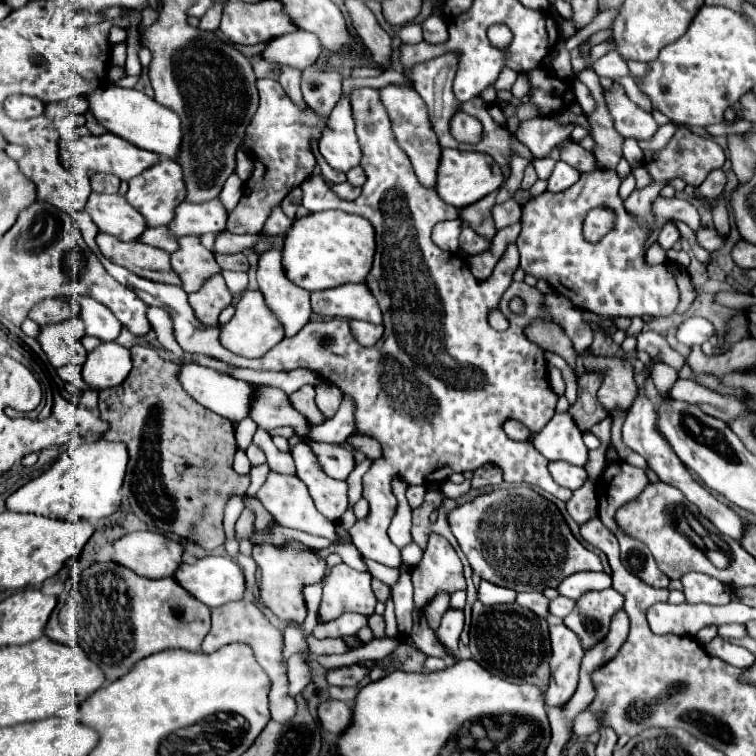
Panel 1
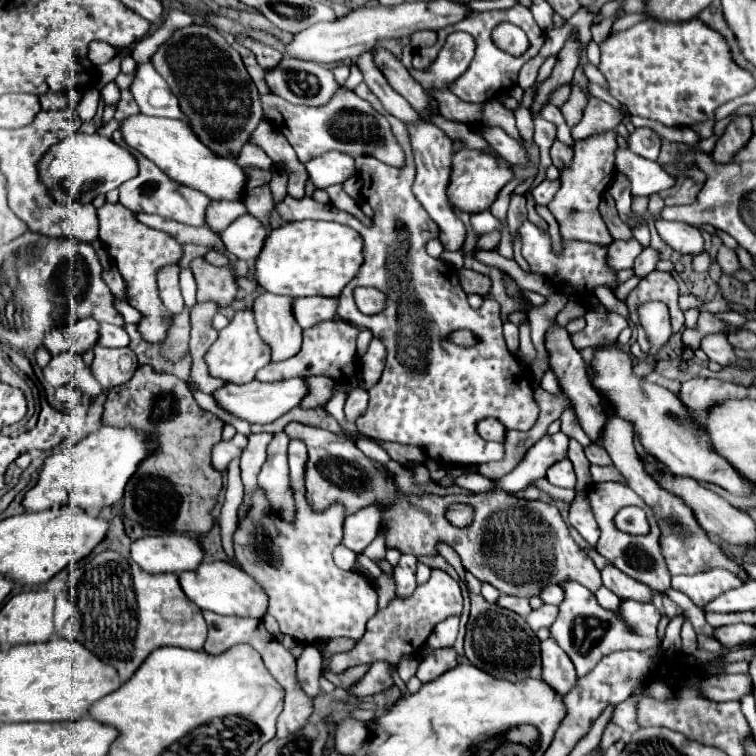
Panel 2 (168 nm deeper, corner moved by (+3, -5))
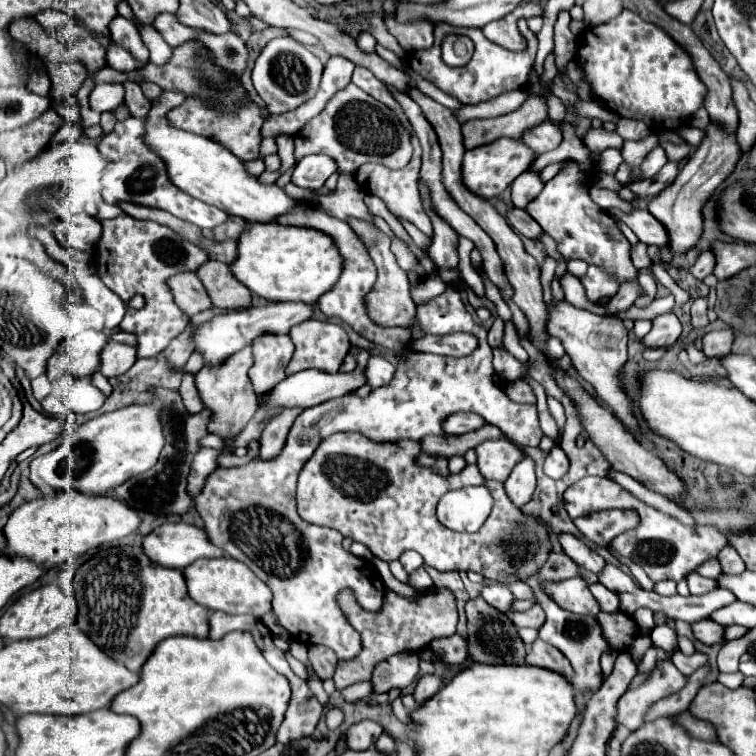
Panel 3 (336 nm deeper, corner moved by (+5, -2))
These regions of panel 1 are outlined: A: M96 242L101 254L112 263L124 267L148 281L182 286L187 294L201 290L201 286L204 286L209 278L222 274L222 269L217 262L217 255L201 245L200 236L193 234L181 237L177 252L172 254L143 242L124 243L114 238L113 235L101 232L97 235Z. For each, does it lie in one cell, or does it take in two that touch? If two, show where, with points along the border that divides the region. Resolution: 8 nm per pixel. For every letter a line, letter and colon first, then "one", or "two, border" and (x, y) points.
A: two, border (171, 254), (169, 262), (180, 278), (182, 285)

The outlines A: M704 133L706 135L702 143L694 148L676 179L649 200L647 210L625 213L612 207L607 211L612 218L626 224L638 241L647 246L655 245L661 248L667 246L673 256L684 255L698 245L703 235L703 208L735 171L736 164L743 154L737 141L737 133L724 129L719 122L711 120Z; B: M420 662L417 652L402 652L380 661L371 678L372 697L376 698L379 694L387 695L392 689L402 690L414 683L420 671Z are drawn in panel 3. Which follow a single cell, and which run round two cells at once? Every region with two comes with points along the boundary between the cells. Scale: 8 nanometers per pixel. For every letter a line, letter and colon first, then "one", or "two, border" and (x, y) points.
A: two, border (646, 210), (667, 232), (667, 245)
B: one

